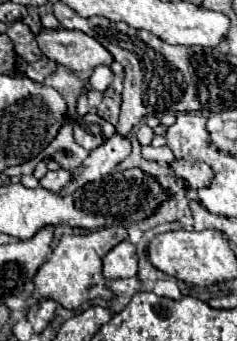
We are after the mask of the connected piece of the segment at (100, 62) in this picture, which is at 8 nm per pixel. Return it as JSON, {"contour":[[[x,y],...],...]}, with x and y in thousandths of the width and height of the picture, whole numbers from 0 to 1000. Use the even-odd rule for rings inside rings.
{"contour":[[[181,88],[156,100],[156,123],[198,170],[316,211],[384,211],[409,194],[468,194],[477,182],[468,152],[359,94]]]}

